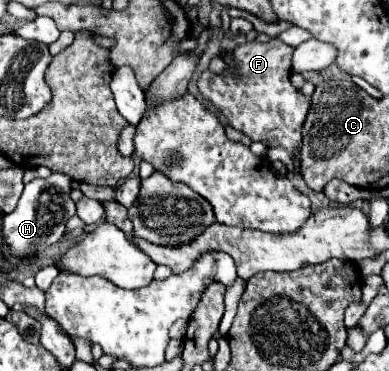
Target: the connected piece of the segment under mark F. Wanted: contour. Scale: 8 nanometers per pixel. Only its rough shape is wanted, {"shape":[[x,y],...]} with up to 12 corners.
{"shape":[[249,41],[201,97],[251,141],[301,149],[311,97],[293,47]]}

